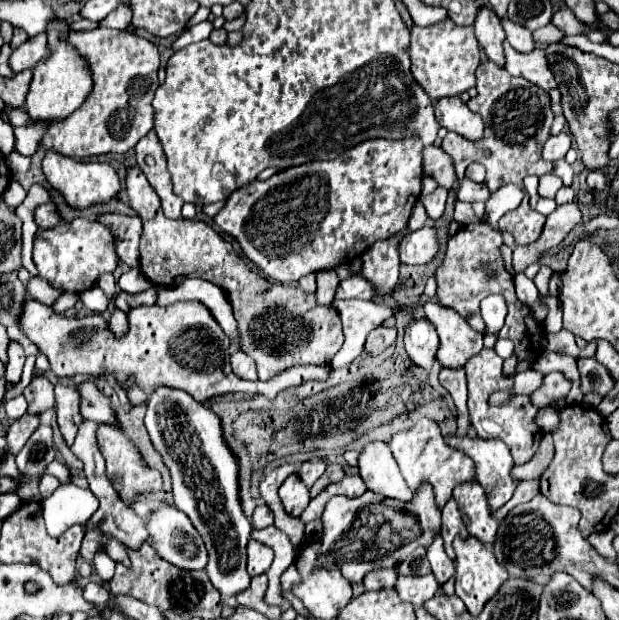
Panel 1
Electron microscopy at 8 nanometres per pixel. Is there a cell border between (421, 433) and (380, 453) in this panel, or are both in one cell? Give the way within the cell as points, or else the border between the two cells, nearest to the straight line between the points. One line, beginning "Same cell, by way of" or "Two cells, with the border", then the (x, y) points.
Two cells, with the border (388, 443), (393, 452), (393, 457), (403, 474), (403, 479), (412, 489), (412, 492), (414, 492)

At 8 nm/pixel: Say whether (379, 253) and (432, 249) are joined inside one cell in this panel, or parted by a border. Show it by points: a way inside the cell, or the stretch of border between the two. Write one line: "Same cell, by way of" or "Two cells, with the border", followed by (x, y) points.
Two cells, with the border (403, 265), (400, 256), (399, 245), (400, 242), (403, 240), (403, 237), (412, 232)

